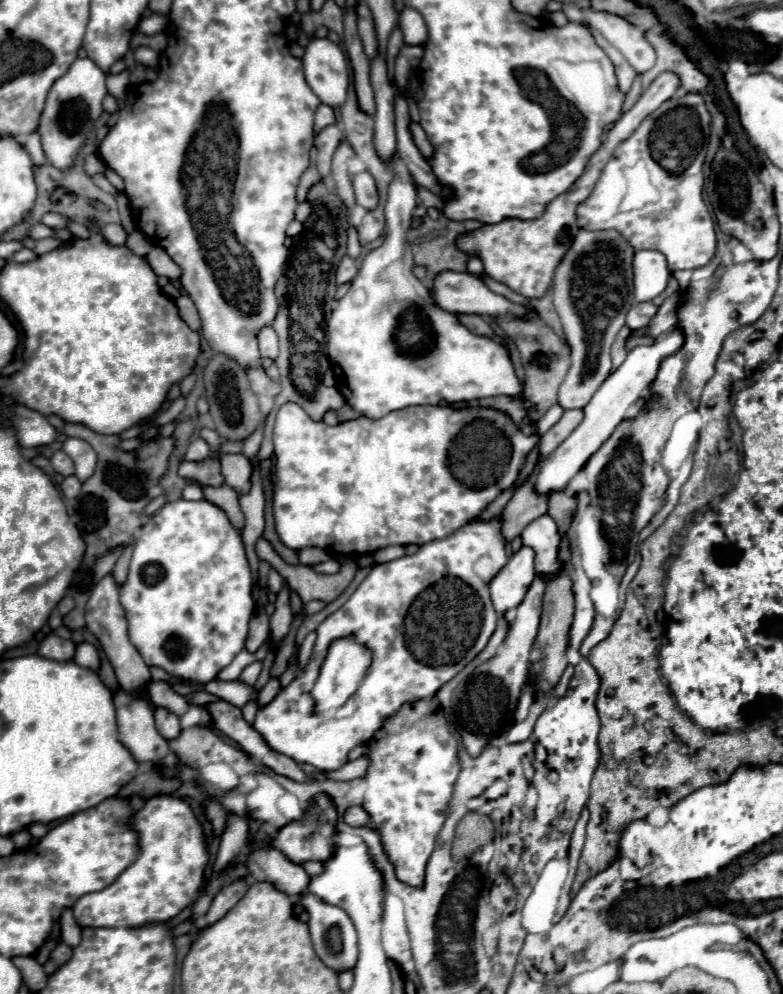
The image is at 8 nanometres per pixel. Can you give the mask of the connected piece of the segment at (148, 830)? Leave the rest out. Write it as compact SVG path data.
M154 796L136 812L132 822L140 834L140 856L108 888L78 898L72 910L82 928L136 928L150 922L166 922L200 896L208 850L192 808L172 796Z

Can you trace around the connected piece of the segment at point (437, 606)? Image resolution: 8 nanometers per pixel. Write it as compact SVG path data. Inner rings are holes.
M492 518L488 522L468 522L450 536L420 546L420 550L412 556L376 564L368 578L350 596L350 600L318 626L318 638L308 668L304 672L298 672L288 688L284 688L268 706L258 710L254 720L256 732L264 736L266 744L274 752L284 754L298 764L312 764L320 772L332 772L344 766L348 760L348 752L356 746L366 744L382 726L384 718L392 716L404 702L434 696L450 678L454 678L484 650L488 638L496 630L496 610L490 600L488 584L506 564L506 560L508 558L504 552L500 524L498 518ZM350 634L354 634L360 644L368 646L374 652L374 662L356 694L344 706L326 714L314 714L310 688L318 676L318 668L326 656L326 650L332 640Z

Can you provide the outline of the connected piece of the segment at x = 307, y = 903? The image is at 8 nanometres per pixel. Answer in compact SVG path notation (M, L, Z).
M306 892L304 896L298 898L298 904L304 906L310 914L308 926L310 926L310 936L312 936L312 944L314 950L318 954L318 958L334 968L336 972L352 968L356 964L356 956L358 956L358 948L356 948L356 928L352 924L352 920L348 918L348 914L342 908L336 908L332 904L326 904L322 900L318 900L314 894Z

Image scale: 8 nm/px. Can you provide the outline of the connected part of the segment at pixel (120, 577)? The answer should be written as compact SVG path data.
M124 548L124 552L122 552L120 560L116 562L116 568L112 570L112 574L114 574L114 578L116 578L116 584L118 584L118 586L122 586L122 584L124 584L124 580L126 580L126 576L128 576L130 556L132 556L132 548Z

